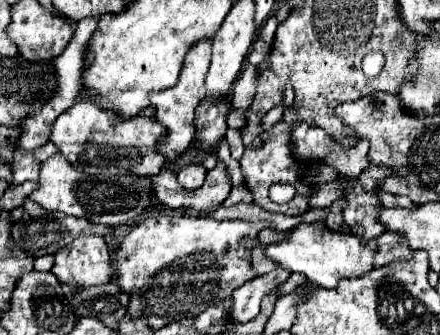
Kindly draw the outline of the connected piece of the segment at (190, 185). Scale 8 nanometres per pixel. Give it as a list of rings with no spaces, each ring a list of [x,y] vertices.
[[[189,164],[179,170],[179,182],[187,190],[201,188],[201,184],[205,182],[205,176],[207,176],[207,170],[201,164]]]

